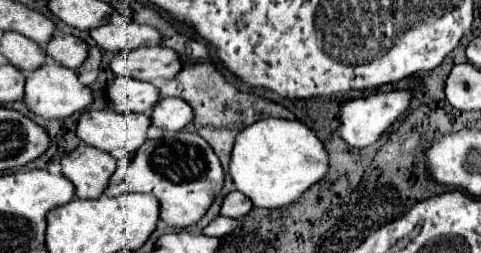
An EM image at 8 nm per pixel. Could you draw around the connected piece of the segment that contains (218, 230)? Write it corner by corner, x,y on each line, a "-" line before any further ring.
219,215
203,229
203,233
213,235
213,237
223,237
223,235
229,235
235,227
237,227
237,219
229,219
229,217

